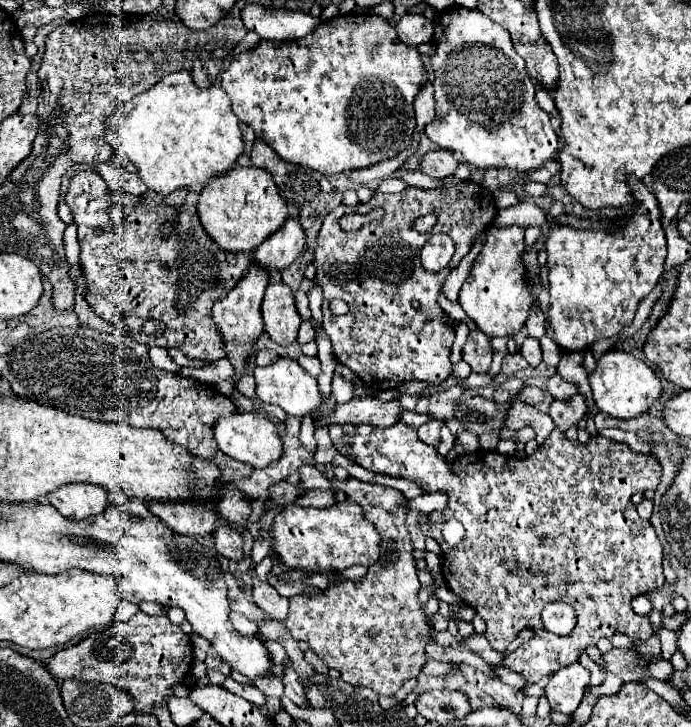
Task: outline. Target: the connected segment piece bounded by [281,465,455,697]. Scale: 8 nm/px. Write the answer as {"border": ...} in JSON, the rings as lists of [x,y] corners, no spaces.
{"border":[[[313,465],[299,469],[301,485],[307,489],[333,489],[345,491],[349,499],[359,503],[369,521],[375,523],[381,535],[381,557],[369,567],[367,575],[359,581],[343,581],[341,585],[329,587],[323,595],[301,597],[295,595],[289,605],[287,619],[281,625],[291,633],[295,641],[307,641],[311,649],[327,663],[337,669],[341,679],[353,687],[369,687],[377,695],[393,697],[407,677],[417,677],[425,657],[425,643],[437,641],[441,645],[453,645],[455,637],[447,631],[431,631],[425,619],[423,607],[417,603],[421,589],[417,569],[413,563],[413,545],[405,519],[409,515],[407,497],[393,487],[379,487],[357,481],[353,477],[339,481],[321,475]]]}

